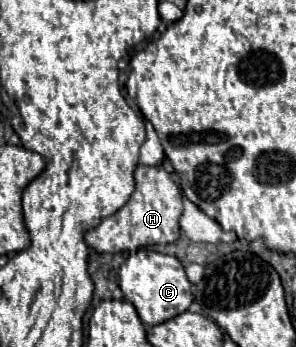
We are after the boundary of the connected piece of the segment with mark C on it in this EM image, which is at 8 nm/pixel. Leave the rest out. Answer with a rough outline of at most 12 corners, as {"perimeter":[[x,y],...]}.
{"perimeter":[[140,249],[120,267],[120,289],[146,325],[192,303],[176,257]]}

